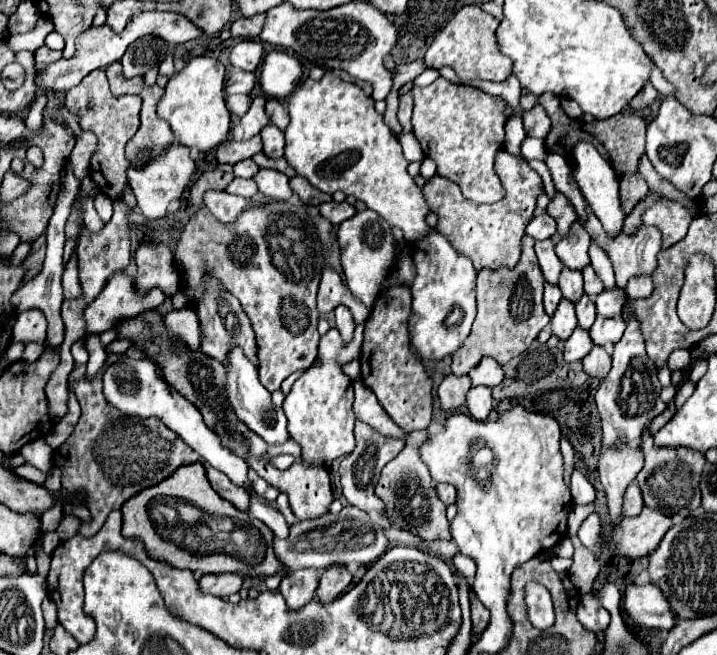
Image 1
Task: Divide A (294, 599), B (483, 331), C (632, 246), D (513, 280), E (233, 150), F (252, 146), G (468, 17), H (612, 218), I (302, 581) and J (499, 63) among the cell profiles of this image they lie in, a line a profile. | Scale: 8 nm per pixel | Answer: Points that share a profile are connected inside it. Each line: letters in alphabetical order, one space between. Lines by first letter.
A I
B D
C
E F
G J
H

